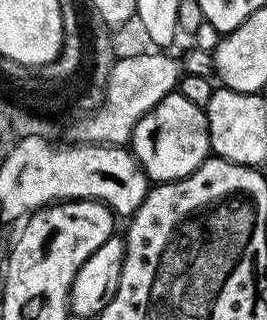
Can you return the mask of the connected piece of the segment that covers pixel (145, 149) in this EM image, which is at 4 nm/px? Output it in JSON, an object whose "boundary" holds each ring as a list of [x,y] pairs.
{"boundary":[[[180,91],[167,94],[156,107],[147,111],[147,115],[143,115],[143,119],[139,119],[133,132],[131,152],[150,182],[178,181],[191,175],[211,155],[205,110],[183,99]]]}

